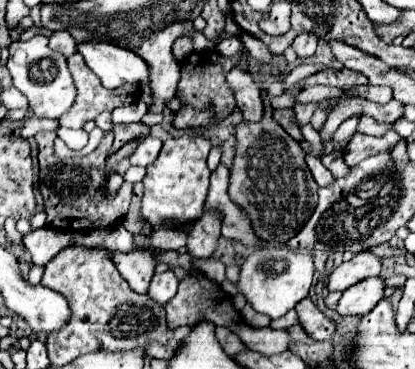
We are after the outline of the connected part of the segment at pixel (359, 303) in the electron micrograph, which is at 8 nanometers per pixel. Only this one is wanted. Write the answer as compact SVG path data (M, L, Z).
M368 277L350 285L342 299L338 301L338 313L342 315L366 315L370 313L380 299L384 299L384 279L382 277Z

